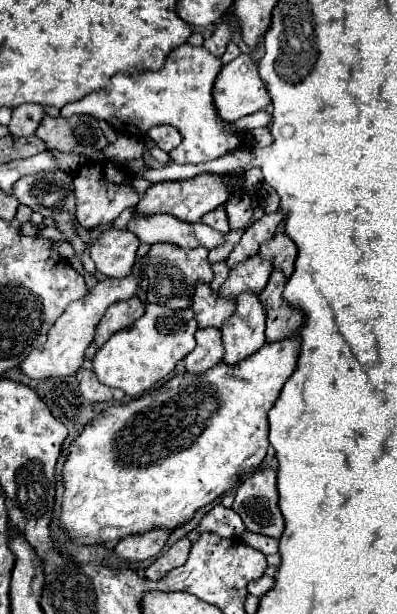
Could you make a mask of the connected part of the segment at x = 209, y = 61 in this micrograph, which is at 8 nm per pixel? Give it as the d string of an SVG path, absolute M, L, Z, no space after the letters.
M181 45L173 49L165 65L159 71L133 71L133 73L117 73L111 77L109 85L101 91L89 93L87 97L69 103L61 109L63 117L71 117L75 113L89 113L97 119L103 119L113 125L115 131L127 131L129 135L143 137L147 131L159 123L173 125L181 131L183 141L169 155L177 164L198 164L201 161L219 159L225 153L231 153L243 147L243 135L231 131L227 121L221 121L215 101L213 101L213 85L217 73L221 71L221 59L213 57L203 47Z

